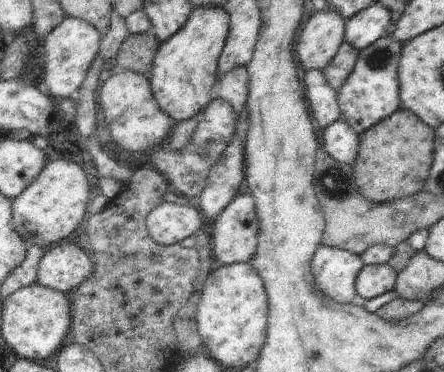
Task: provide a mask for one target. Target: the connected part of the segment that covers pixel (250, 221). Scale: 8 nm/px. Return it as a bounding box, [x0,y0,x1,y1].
[208,194,258,264]

